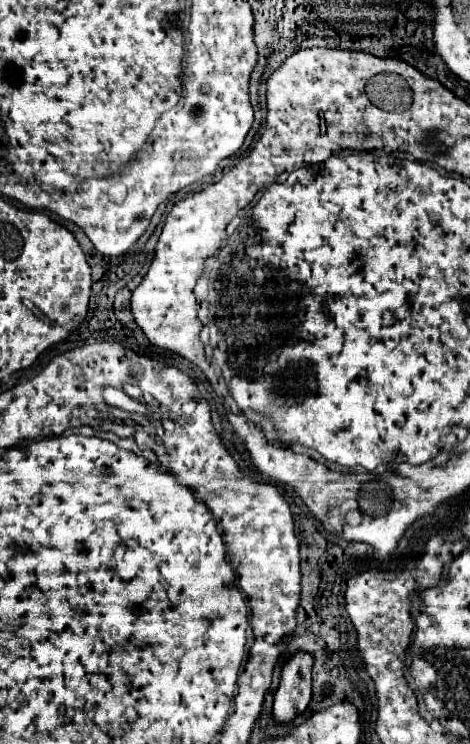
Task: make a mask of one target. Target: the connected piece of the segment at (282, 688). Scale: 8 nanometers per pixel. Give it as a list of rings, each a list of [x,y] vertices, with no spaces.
[[[299,651],[285,663],[281,683],[275,691],[273,719],[277,725],[291,723],[311,703],[311,665],[313,657]]]

